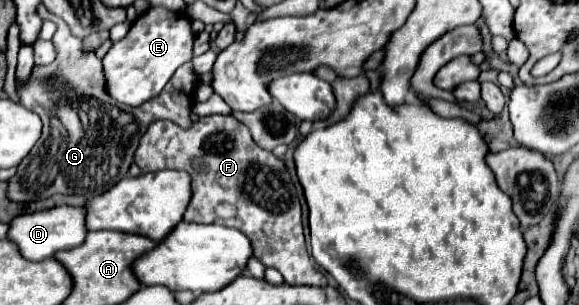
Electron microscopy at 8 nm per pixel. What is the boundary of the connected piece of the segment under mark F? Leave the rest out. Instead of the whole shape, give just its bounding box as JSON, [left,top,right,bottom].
[134,116,326,286]

